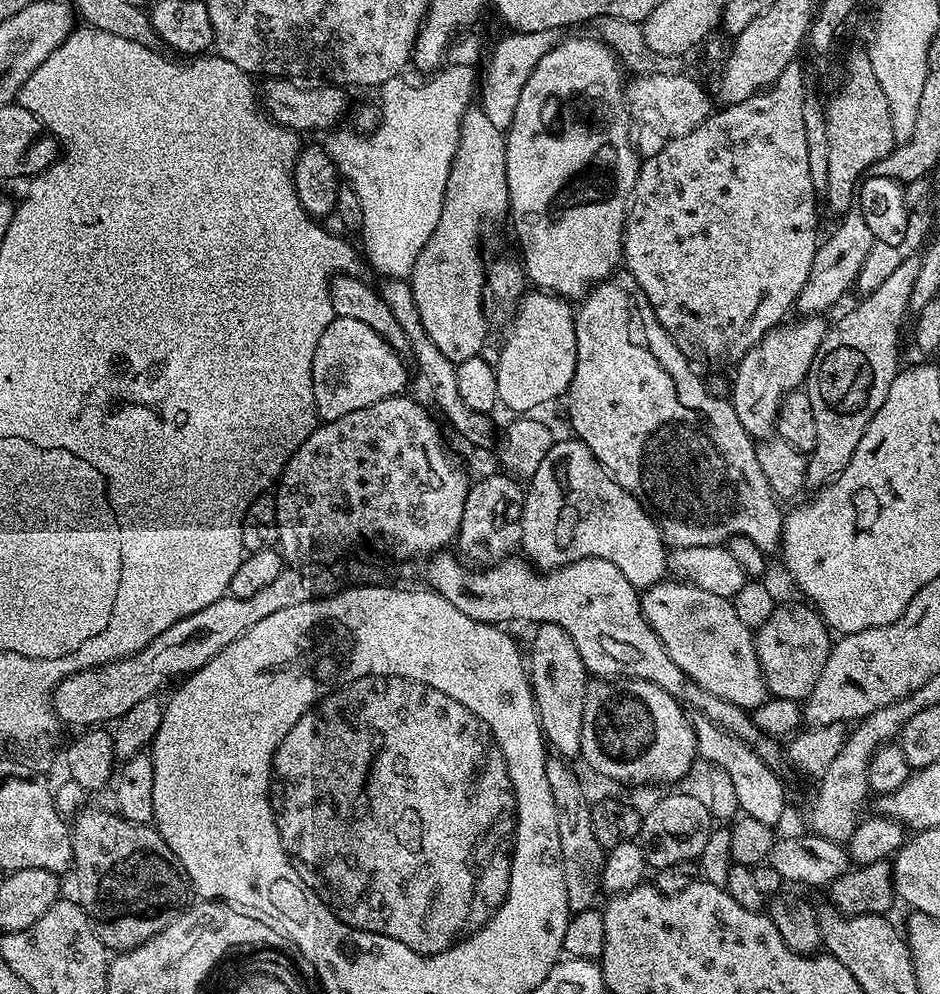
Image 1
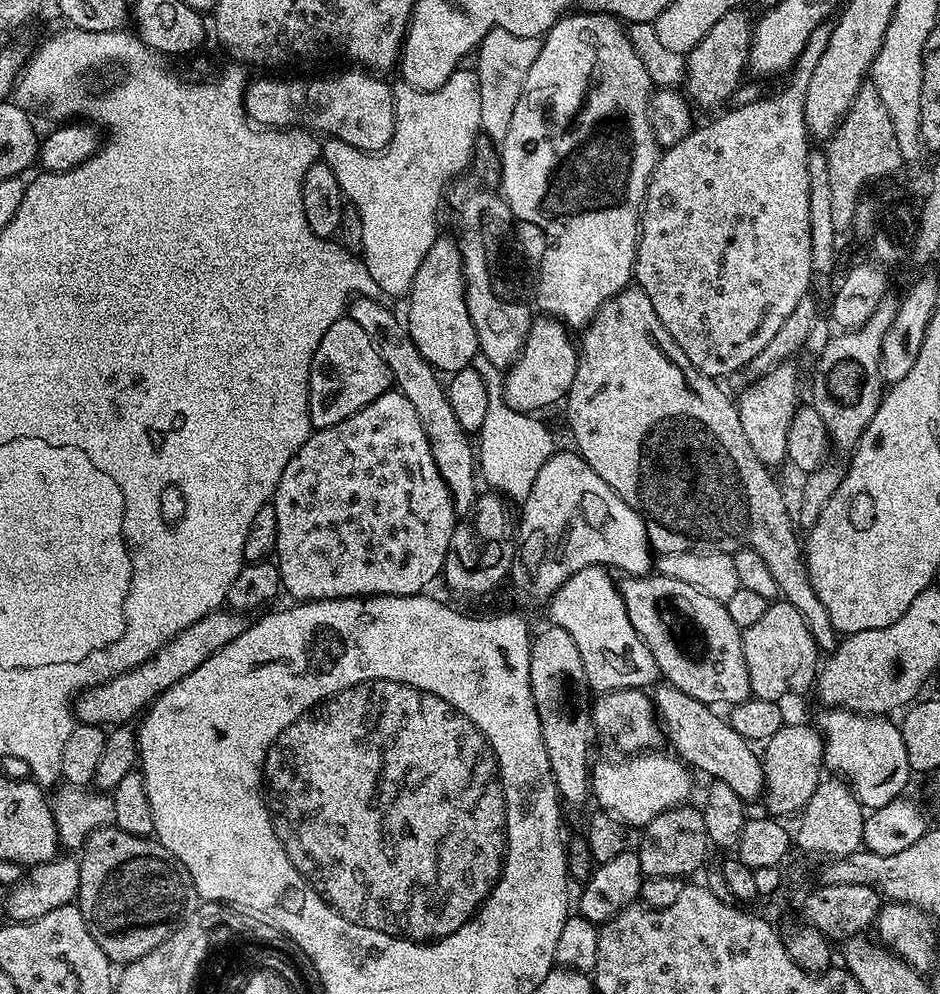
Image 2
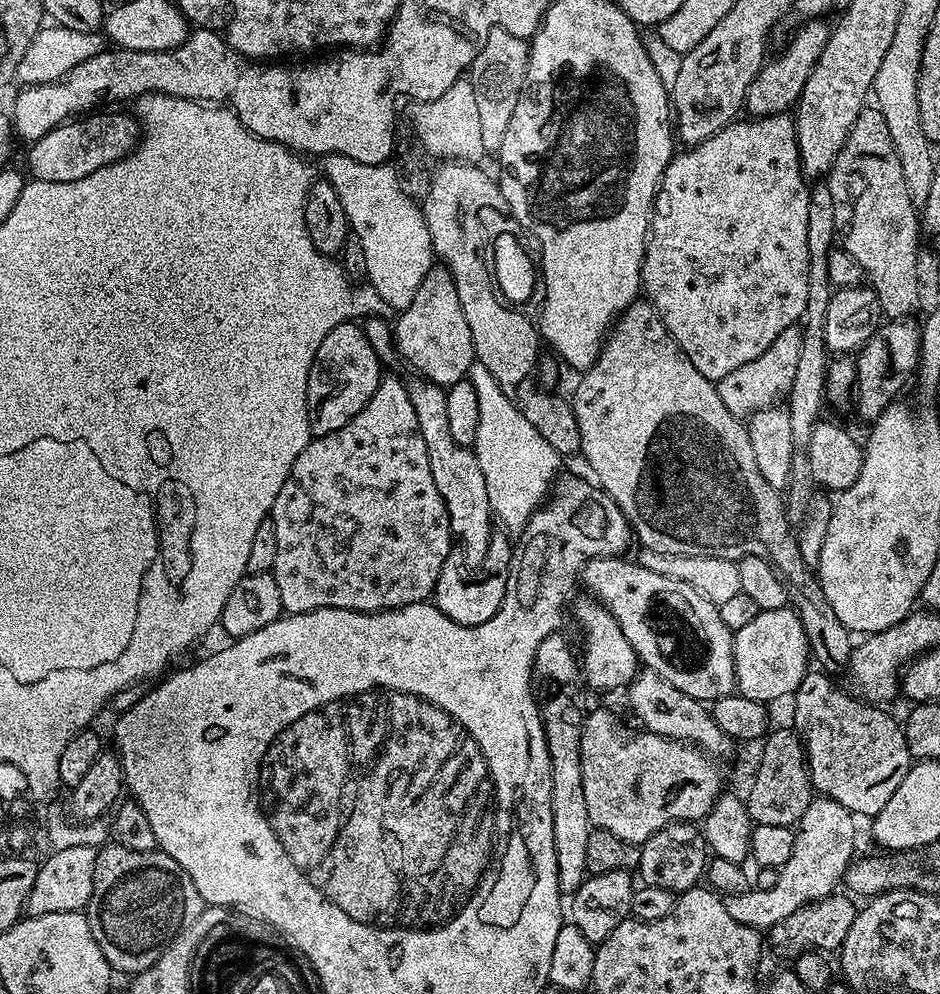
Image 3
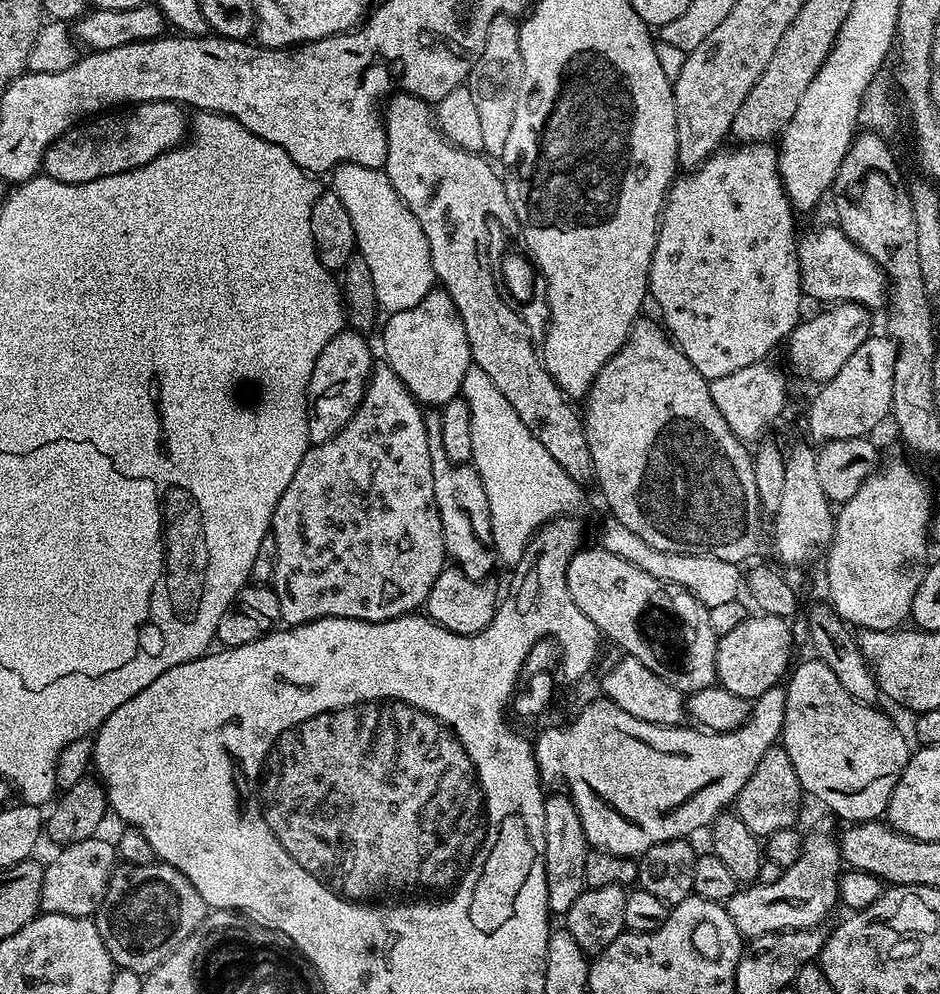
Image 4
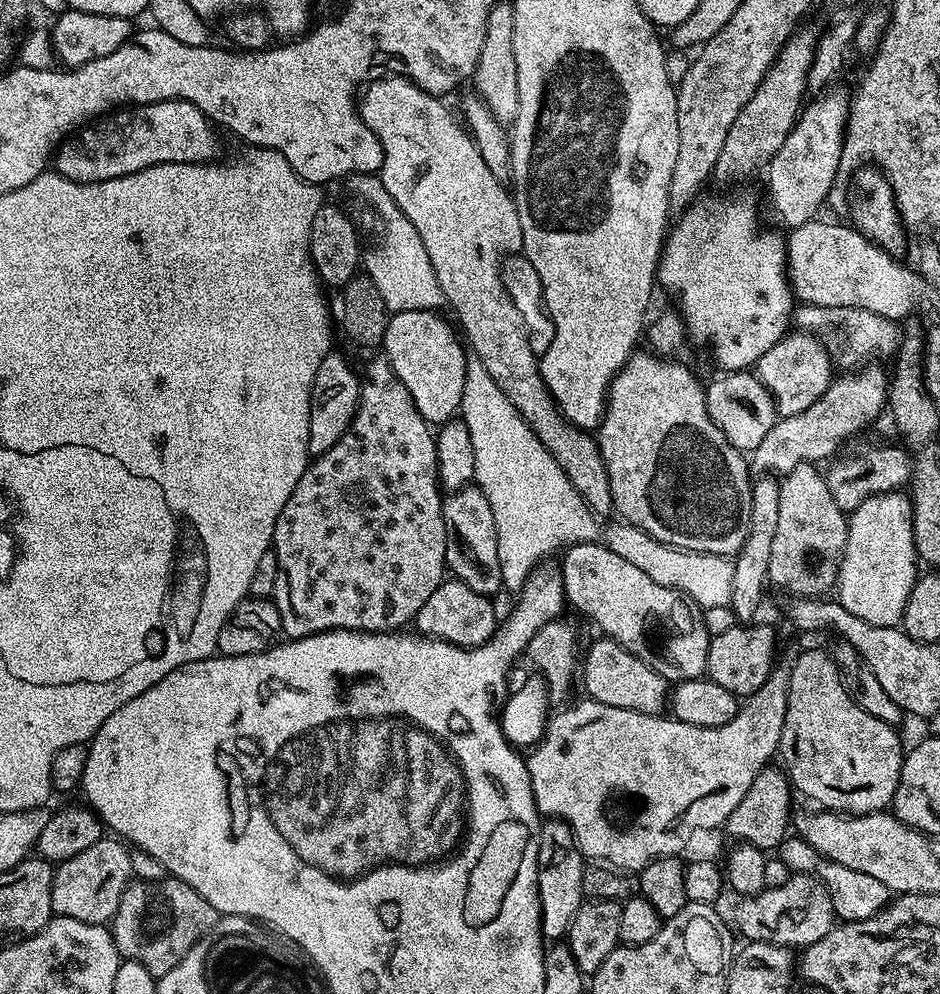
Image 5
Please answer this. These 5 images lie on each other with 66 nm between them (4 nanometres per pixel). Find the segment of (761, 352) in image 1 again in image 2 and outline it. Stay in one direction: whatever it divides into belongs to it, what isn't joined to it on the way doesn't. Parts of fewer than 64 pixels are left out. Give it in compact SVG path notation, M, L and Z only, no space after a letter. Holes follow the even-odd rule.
M782 363L763 376L753 379L752 385L736 400L738 418L742 418L742 431L746 433L754 454L758 454L758 458L766 466L783 465L788 455L786 434L789 433L790 422L798 407L796 391L800 388L794 364Z

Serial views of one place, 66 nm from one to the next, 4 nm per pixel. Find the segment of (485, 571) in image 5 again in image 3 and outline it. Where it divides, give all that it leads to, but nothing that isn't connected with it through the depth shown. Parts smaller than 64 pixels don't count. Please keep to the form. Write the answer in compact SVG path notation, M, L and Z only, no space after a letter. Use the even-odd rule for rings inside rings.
M419 374L407 377L404 385L410 406L414 406L414 415L418 417L418 430L422 430L422 442L426 442L426 458L430 458L430 474L434 474L434 486L438 486L438 494L442 494L455 543L469 565L483 565L494 531L494 517L490 498L486 498L486 478L482 474L482 466L478 466L478 458L472 448L458 446L450 435L445 389Z

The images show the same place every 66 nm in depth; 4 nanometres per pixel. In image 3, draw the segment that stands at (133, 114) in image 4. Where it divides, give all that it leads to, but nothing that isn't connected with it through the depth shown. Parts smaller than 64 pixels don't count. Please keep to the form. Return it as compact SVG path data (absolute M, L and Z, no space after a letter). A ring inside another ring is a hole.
M100 110L95 114L81 115L31 141L27 175L38 182L78 182L78 178L86 178L94 174L94 170L130 155L138 143L138 124L131 115L128 117L126 113L116 111L120 110Z

